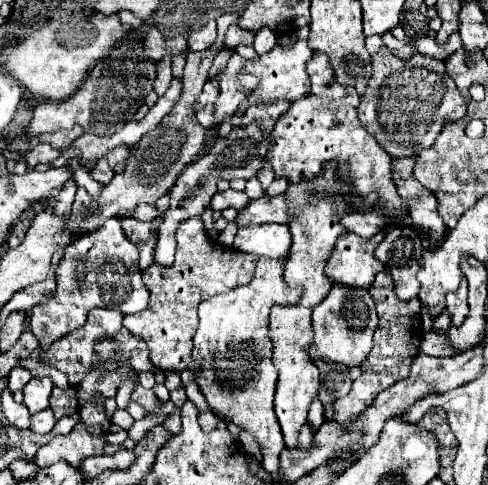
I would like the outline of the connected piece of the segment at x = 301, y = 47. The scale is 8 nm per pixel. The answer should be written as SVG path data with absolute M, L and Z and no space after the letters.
M298 40L290 48L274 46L274 50L262 54L258 60L246 60L244 68L246 68L248 74L258 78L258 84L256 84L254 90L250 90L246 100L238 106L236 114L244 114L248 106L260 104L260 102L264 102L264 104L270 104L270 102L276 102L276 100L290 100L290 102L294 102L298 98L308 96L308 92L310 92L310 78L306 74L306 62L308 62L310 56L312 56L312 50L308 48L306 40Z

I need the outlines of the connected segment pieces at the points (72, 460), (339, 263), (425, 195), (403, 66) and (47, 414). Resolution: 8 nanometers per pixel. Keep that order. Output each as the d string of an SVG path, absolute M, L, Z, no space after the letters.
M78 422L68 436L54 436L52 442L44 444L44 446L38 450L34 462L36 462L40 468L46 468L46 466L48 466L48 458L64 458L70 466L80 468L80 462L82 462L84 458L102 454L102 452L104 452L104 444L106 444L104 438L92 436L92 434L82 426L82 422Z
M382 230L380 234L374 234L368 240L352 232L340 234L326 264L326 274L334 282L344 282L352 288L370 288L374 276L384 270L382 262L374 256L374 250L382 242L384 234L386 232Z
M396 172L394 176L398 194L408 200L408 210L410 216L414 220L414 224L418 224L418 228L428 230L430 232L430 242L432 244L440 244L442 242L442 234L444 234L444 222L436 212L436 198L434 194L424 188L416 178L400 178L400 174Z
M382 46L372 56L372 76L362 96L358 118L392 158L412 158L432 146L444 122L464 118L464 98L446 74L442 60L422 54L400 60Z
M48 408L38 414L32 414L32 428L30 430L34 430L36 434L48 434L48 432L52 432L54 424L56 424L56 418L54 418L52 410Z

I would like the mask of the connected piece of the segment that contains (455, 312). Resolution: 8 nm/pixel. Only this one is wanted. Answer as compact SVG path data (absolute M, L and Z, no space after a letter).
M462 278L460 288L456 292L448 292L446 294L446 310L452 314L452 326L460 326L460 322L464 322L464 318L468 316L468 282L466 278Z

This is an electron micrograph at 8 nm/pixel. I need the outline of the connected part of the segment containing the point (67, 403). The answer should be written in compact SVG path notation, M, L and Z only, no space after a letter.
M54 388L52 396L50 396L50 408L54 410L56 418L74 414L78 408L78 400L76 400L76 392L74 388L62 390L62 388Z

